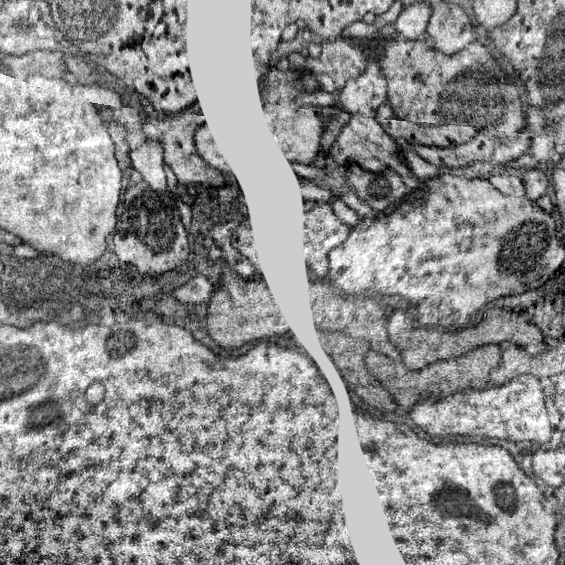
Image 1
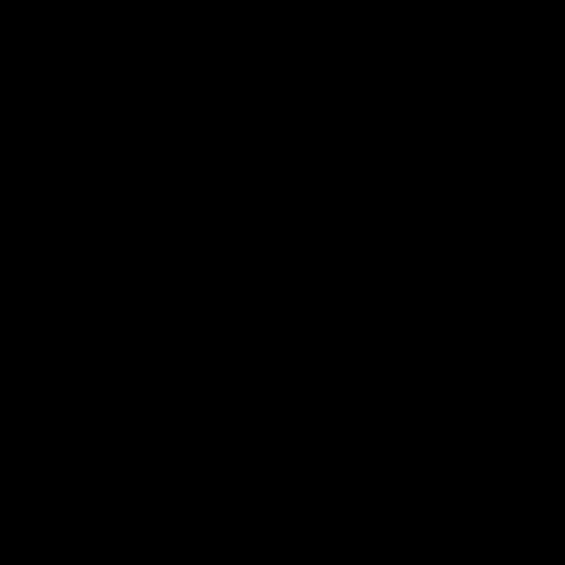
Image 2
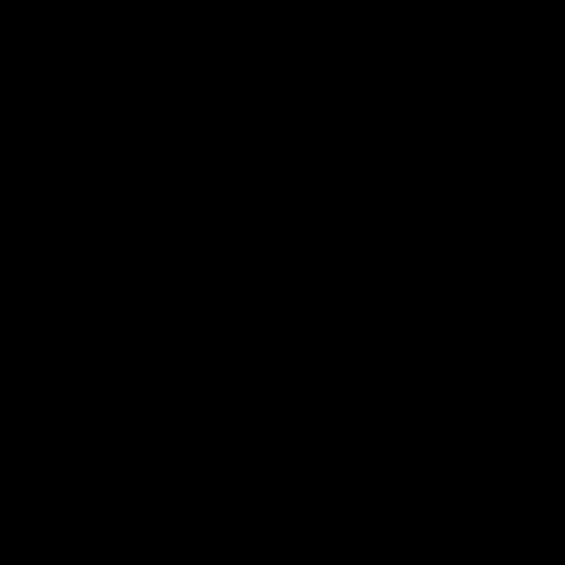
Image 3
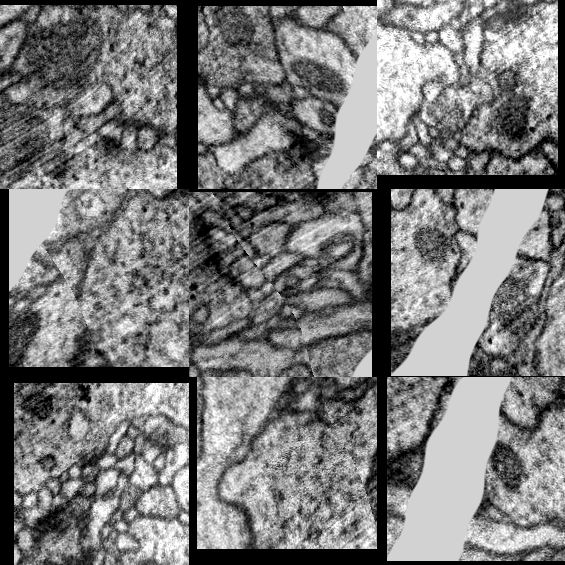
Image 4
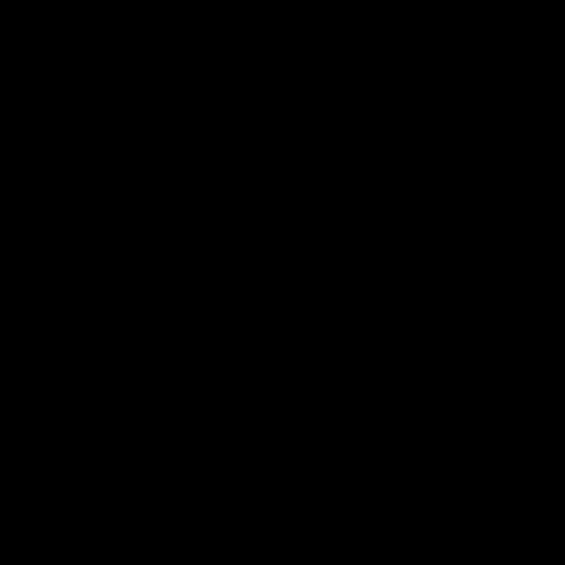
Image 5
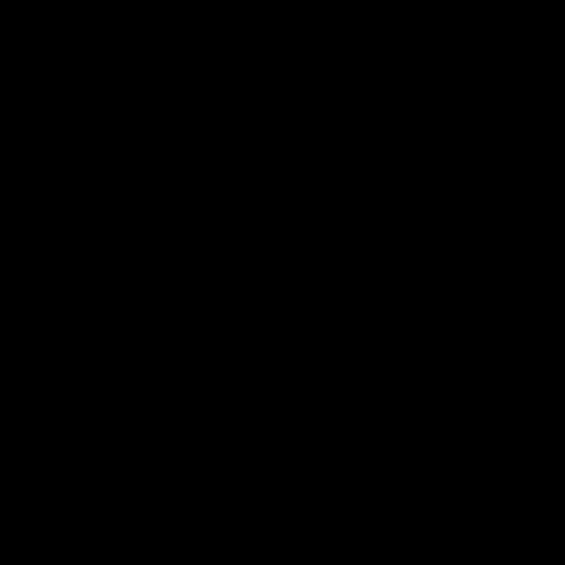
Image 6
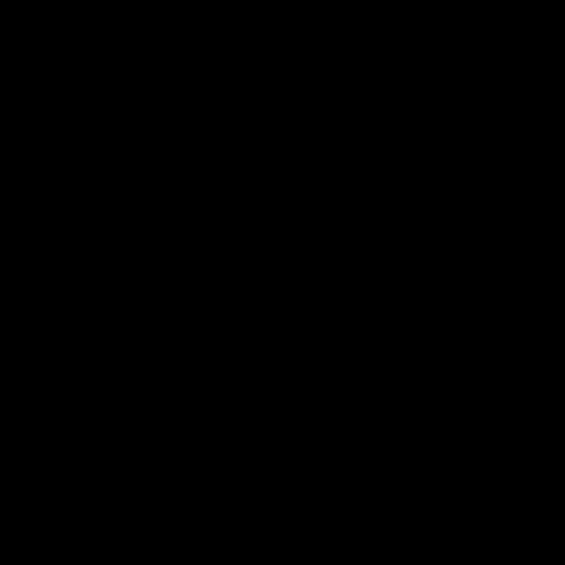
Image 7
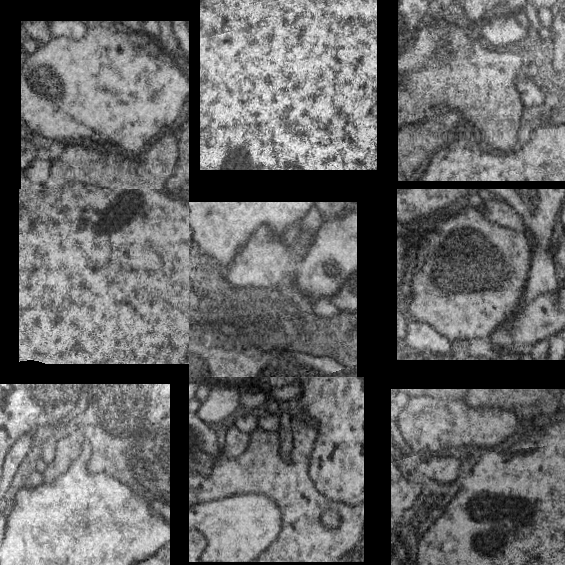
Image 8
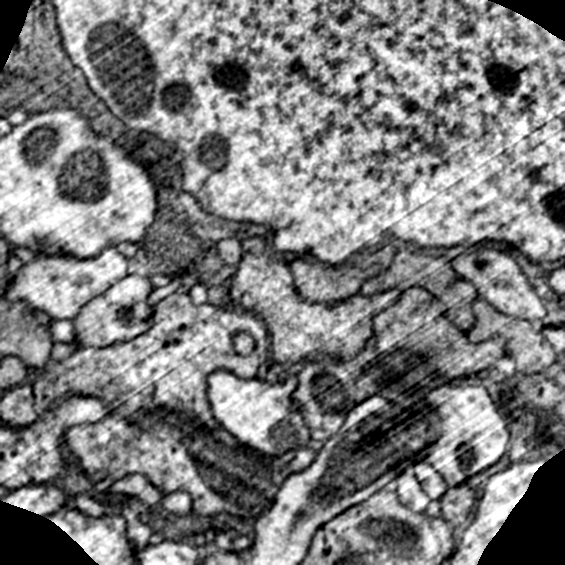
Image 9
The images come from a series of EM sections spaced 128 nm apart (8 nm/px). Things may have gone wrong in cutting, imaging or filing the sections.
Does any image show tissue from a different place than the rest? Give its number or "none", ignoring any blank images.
4

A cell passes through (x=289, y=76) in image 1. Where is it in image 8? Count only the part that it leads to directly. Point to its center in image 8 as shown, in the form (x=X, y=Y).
(x=305, y=545)

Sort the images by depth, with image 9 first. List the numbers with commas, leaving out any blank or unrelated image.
9, 8, 1

